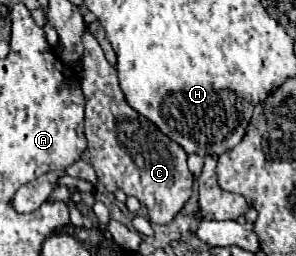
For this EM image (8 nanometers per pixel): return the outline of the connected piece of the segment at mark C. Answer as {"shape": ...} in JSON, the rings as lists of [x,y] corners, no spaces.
{"shape":[[[91,32],[83,34],[83,44],[81,90],[85,96],[85,138],[89,144],[91,166],[109,192],[121,188],[127,196],[135,196],[149,208],[151,222],[169,224],[191,196],[193,174],[187,168],[187,154],[153,122],[127,104],[119,88],[117,70],[105,60],[101,46]]]}

